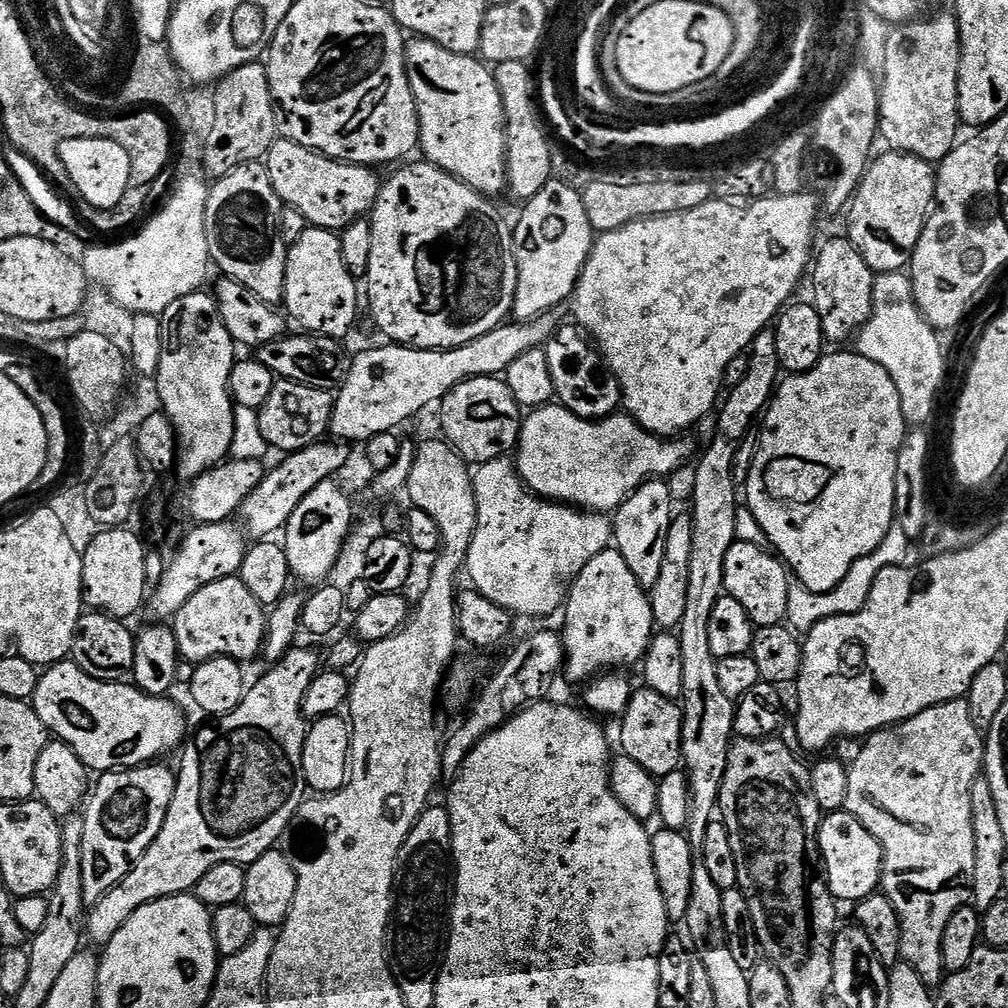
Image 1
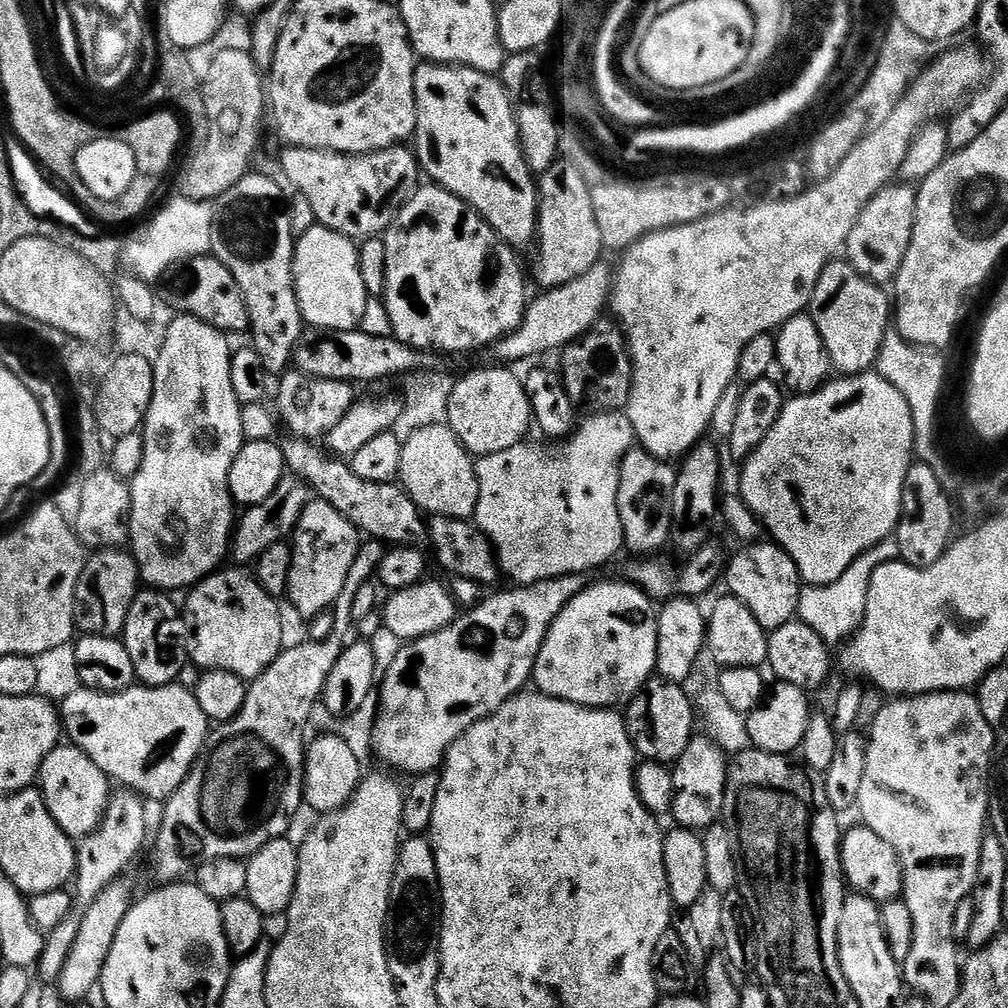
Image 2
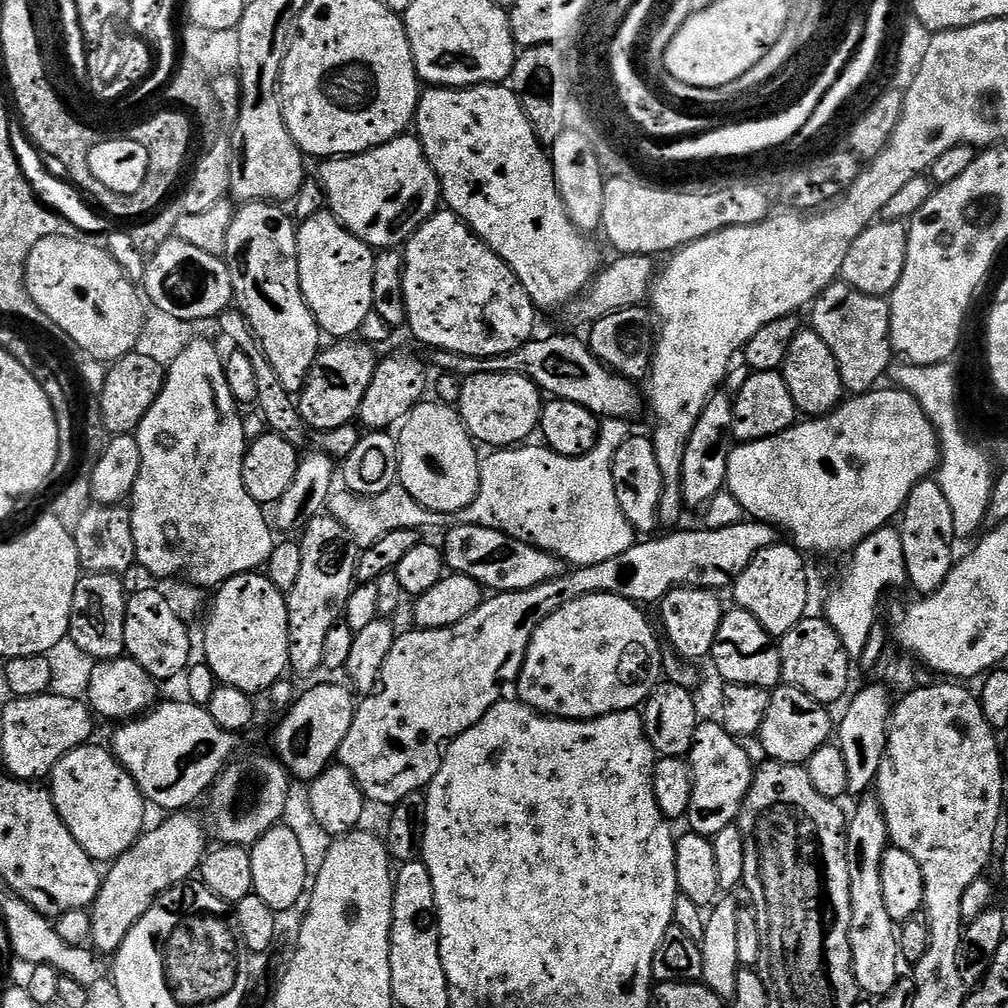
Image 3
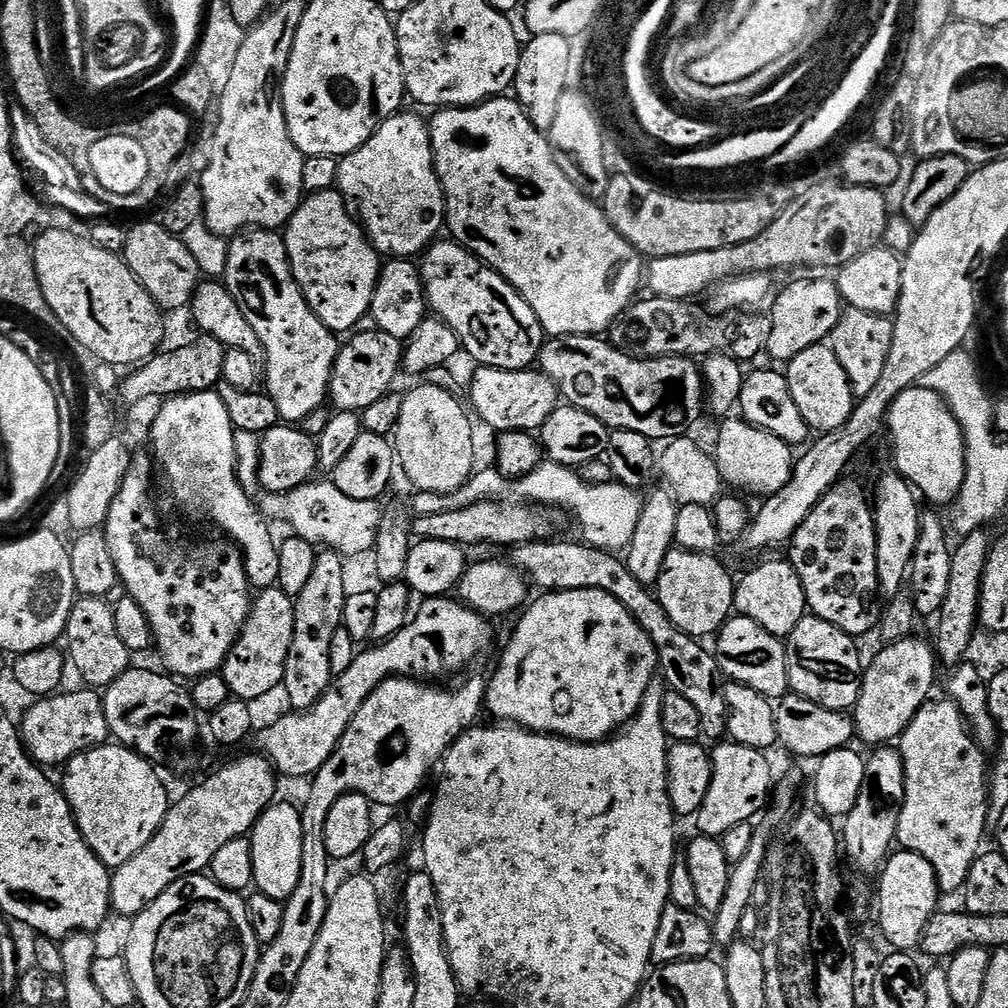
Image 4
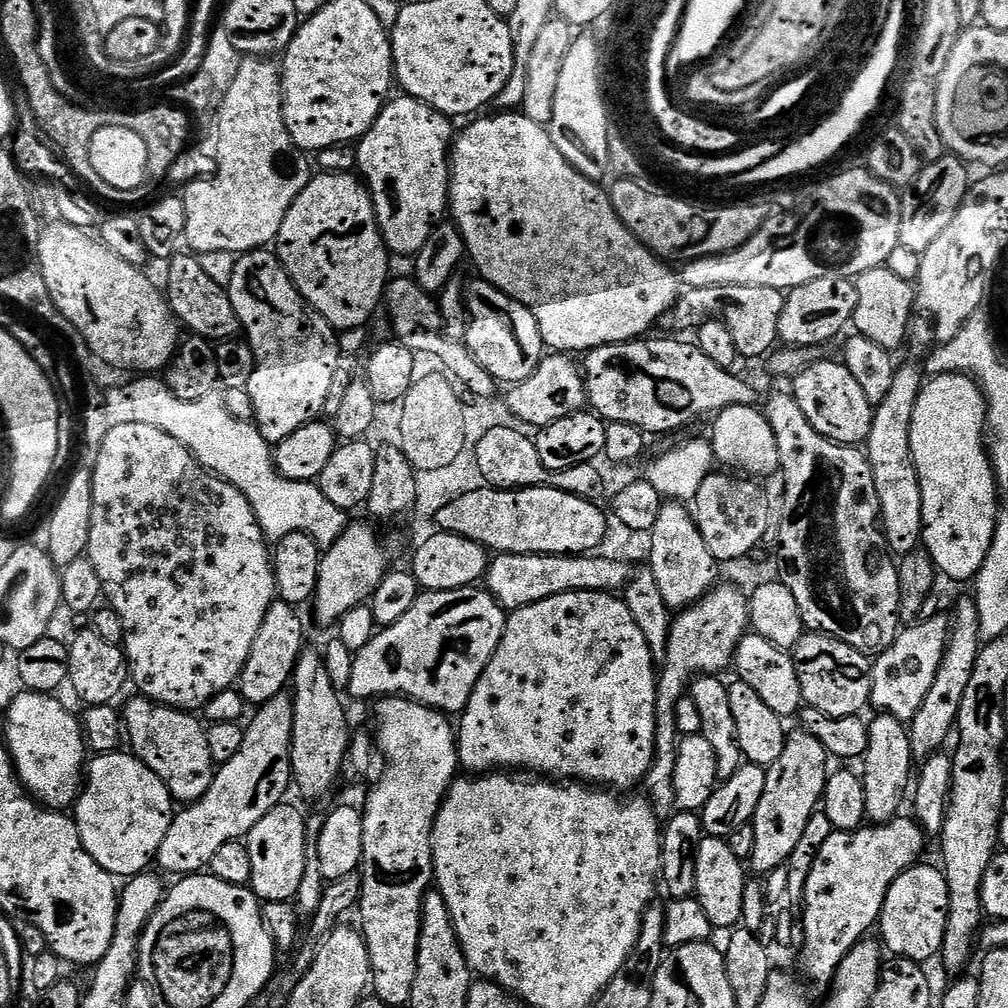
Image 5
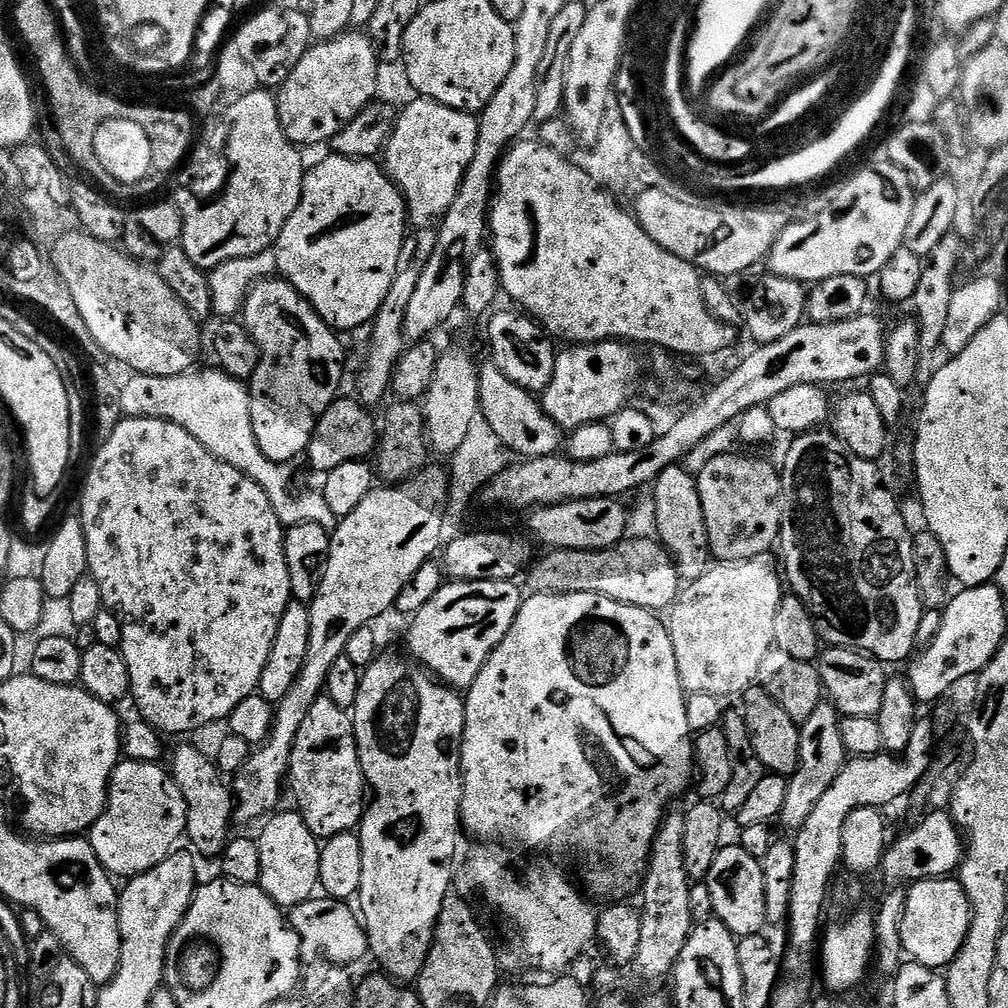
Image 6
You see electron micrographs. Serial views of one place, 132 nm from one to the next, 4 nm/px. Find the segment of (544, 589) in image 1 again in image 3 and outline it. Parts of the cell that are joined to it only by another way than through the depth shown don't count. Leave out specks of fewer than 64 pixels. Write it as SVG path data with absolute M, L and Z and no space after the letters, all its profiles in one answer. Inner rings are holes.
M605 419L599 425L595 446L581 456L563 456L552 448L539 448L528 443L489 451L492 453L480 461L478 494L470 506L458 513L459 523L477 524L504 532L510 538L538 546L569 565L581 568L606 562L606 558L614 558L622 554L622 550L630 550L634 543L634 533L626 514L622 514L622 508L618 506L618 494L614 490L612 477L612 459L618 446L622 446L630 434L628 426L628 420Z

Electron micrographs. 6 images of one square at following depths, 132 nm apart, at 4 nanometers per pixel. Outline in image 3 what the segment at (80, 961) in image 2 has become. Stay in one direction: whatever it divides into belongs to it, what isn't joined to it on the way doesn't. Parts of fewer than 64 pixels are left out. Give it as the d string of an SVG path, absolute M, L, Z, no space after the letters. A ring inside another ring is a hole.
M184 810L165 815L165 820L157 828L149 827L130 850L111 861L109 868L112 869L103 873L96 901L90 905L90 944L97 953L115 953L136 919L150 907L153 900L175 884L185 883L191 877L188 875L199 869L200 859L206 851L206 828L201 821L199 824L188 815L192 814Z

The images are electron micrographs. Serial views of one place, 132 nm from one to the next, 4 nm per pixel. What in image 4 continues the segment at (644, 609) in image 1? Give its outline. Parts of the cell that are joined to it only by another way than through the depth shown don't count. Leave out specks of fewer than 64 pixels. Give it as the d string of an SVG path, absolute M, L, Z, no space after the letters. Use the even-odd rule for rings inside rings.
M566 590L550 592L541 597L541 600L533 599L519 613L520 621L517 622L516 629L513 630L512 637L509 638L508 645L500 656L500 665L497 666L492 680L490 676L486 684L487 711L492 711L497 716L495 719L505 724L529 728L532 732L547 732L550 736L563 736L566 740L576 740L580 744L596 744L599 740L606 740L635 716L651 680L658 675L658 657L654 642L648 637L646 630L638 626L630 610L626 610L626 606L618 602L618 598L602 590Z

